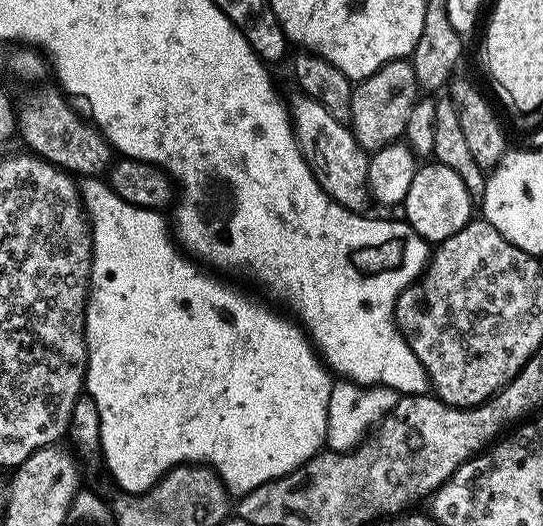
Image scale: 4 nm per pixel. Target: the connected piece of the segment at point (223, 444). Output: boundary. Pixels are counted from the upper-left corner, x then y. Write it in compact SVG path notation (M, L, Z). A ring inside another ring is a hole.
M84 177L78 182L83 208L91 222L91 287L87 290L87 314L85 335L87 336L87 380L86 396L97 403L97 415L101 415L102 458L108 474L115 476L118 488L132 495L143 495L156 485L170 469L184 463L202 463L218 473L232 494L242 495L261 487L267 481L284 477L324 448L327 439L327 412L333 374L323 364L312 340L294 320L286 321L271 309L258 305L239 289L218 281L206 268L200 267L177 244L172 230L158 209L137 207L125 203L113 192L106 180Z

